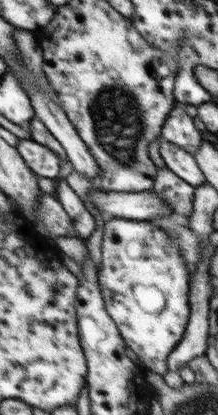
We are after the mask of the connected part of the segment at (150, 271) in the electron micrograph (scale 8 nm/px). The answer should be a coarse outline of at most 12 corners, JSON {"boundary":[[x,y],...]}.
{"boundary":[[113,218],[100,291],[141,366],[168,372],[190,317],[168,232]]}

